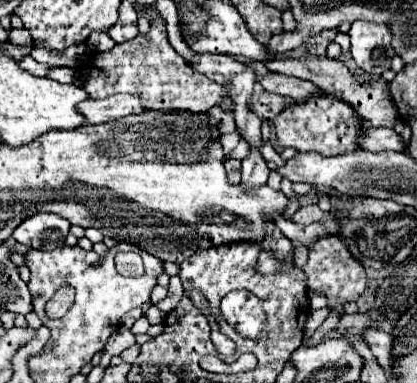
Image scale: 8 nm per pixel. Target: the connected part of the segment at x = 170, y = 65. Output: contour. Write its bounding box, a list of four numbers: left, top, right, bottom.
[83,16,229,112]

